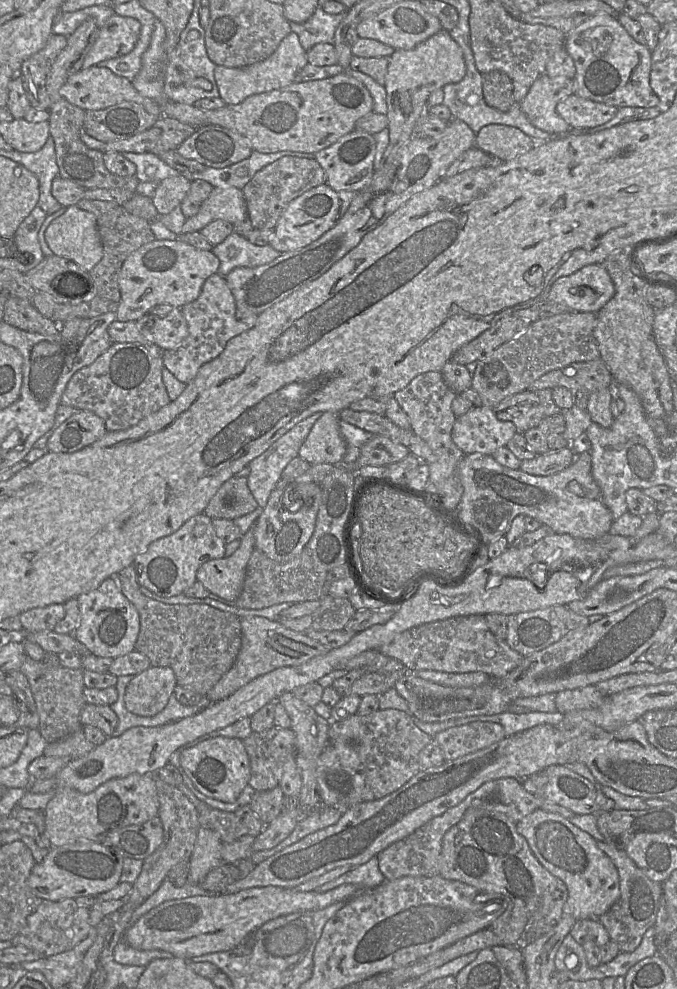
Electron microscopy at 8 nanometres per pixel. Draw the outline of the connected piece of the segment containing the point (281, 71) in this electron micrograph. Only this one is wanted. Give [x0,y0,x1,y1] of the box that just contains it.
[214,31,308,105]

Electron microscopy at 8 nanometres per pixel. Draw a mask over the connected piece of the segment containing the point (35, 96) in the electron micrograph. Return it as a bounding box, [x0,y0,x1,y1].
[19,33,67,111]

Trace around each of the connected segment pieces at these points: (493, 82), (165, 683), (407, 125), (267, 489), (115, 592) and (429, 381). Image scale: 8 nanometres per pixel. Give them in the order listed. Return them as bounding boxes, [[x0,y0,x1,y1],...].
[[482,71,515,112],[125,666,176,716],[380,29,466,167],[247,411,322,508],[74,577,140,658],[393,371,465,514]]

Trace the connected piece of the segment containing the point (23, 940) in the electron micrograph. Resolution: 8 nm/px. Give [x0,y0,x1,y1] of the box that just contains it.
[11,898,95,957]

